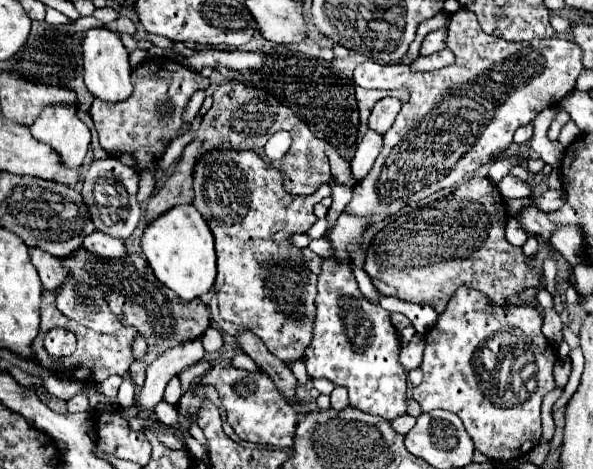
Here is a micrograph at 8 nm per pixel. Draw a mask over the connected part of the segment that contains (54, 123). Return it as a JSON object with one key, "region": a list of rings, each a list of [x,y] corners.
{"region":[[[52,105],[46,107],[40,117],[30,125],[32,137],[40,139],[42,143],[48,143],[58,155],[60,161],[64,163],[64,167],[80,167],[86,151],[90,147],[90,129],[76,117],[76,107],[66,107],[66,105]]]}

